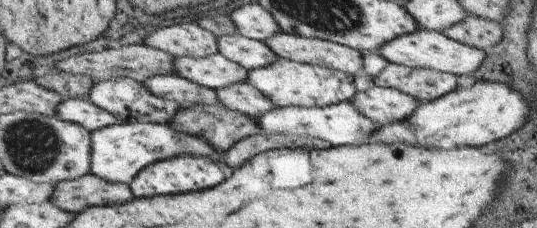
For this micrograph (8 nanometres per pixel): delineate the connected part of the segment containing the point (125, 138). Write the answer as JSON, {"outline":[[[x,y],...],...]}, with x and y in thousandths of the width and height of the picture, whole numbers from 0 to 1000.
{"outline":[[[223,535],[169,579],[168,759],[209,803],[240,807],[268,732],[324,680],[345,675],[391,689],[406,719],[413,711],[413,684],[399,662],[395,636],[384,627],[380,601],[372,610],[354,583],[335,583],[317,544]]]}

